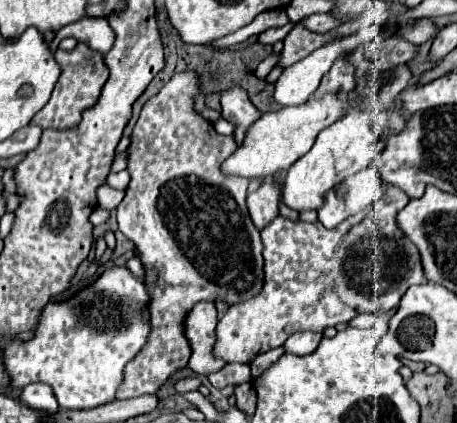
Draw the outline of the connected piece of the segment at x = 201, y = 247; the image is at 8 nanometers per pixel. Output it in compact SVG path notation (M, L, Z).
M179 72L175 74L153 98L149 98L139 114L139 120L129 136L131 144L127 148L127 172L131 176L125 198L117 206L119 230L135 242L141 252L145 268L151 268L153 282L145 278L147 290L151 294L151 336L145 344L145 352L137 360L129 362L125 368L125 384L117 398L135 398L141 394L155 394L161 384L171 379L179 368L187 366L191 348L181 332L183 312L189 312L189 306L201 300L223 300L229 306L255 298L263 288L263 244L259 230L255 228L245 200L247 200L247 180L229 180L221 176L219 164L237 148L233 136L217 134L213 124L195 112L195 96L201 92L203 84L197 72Z

